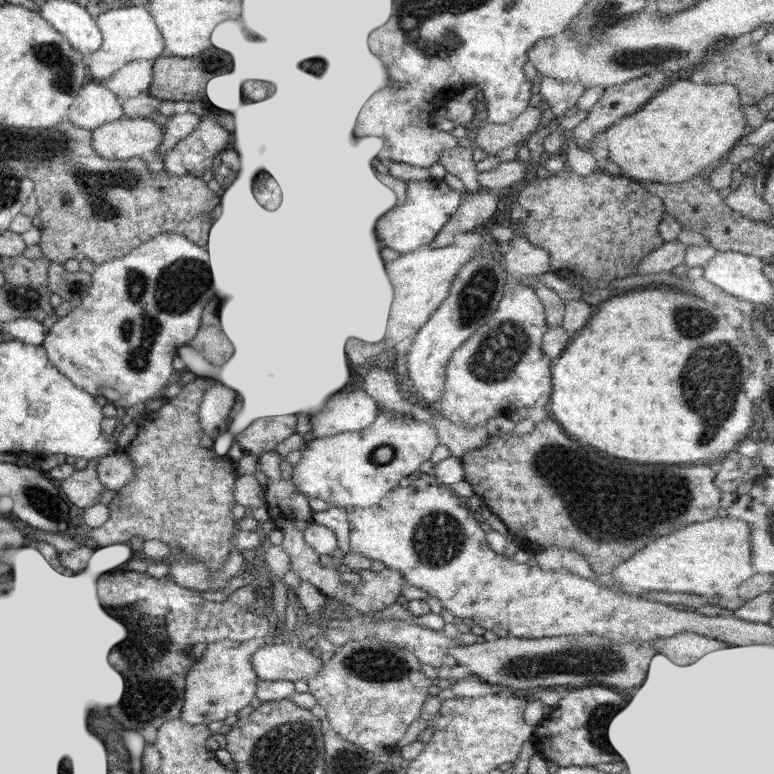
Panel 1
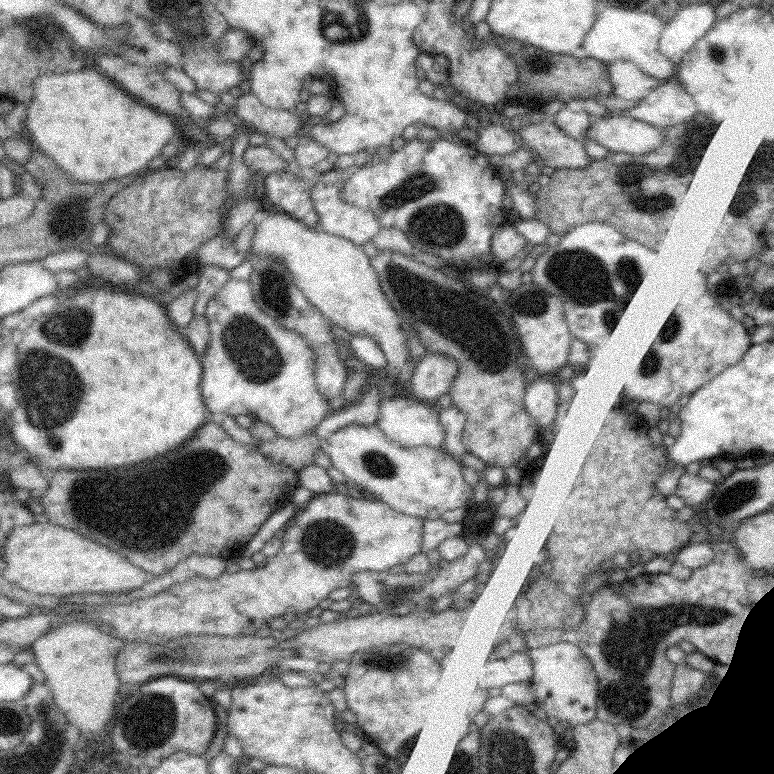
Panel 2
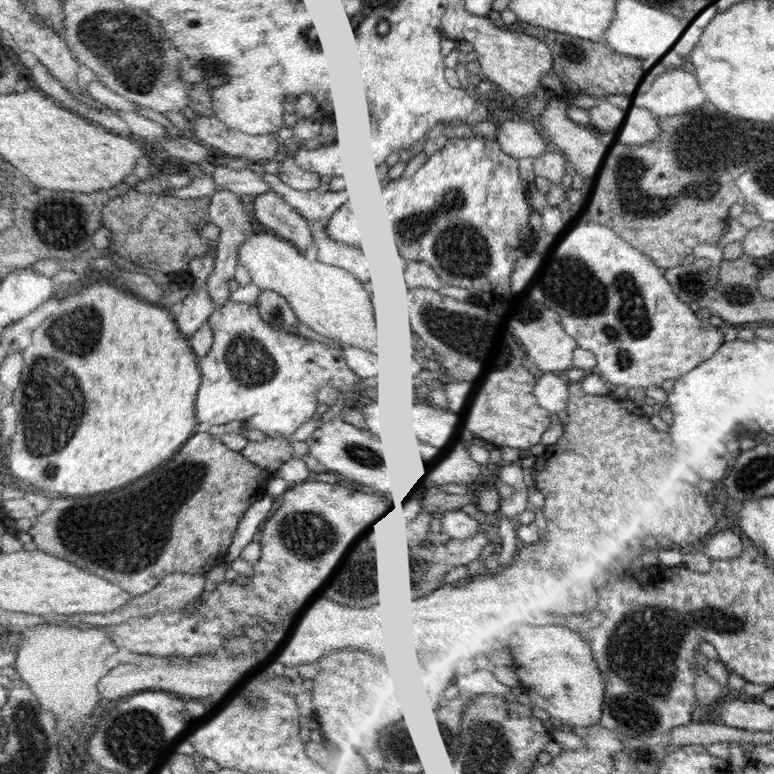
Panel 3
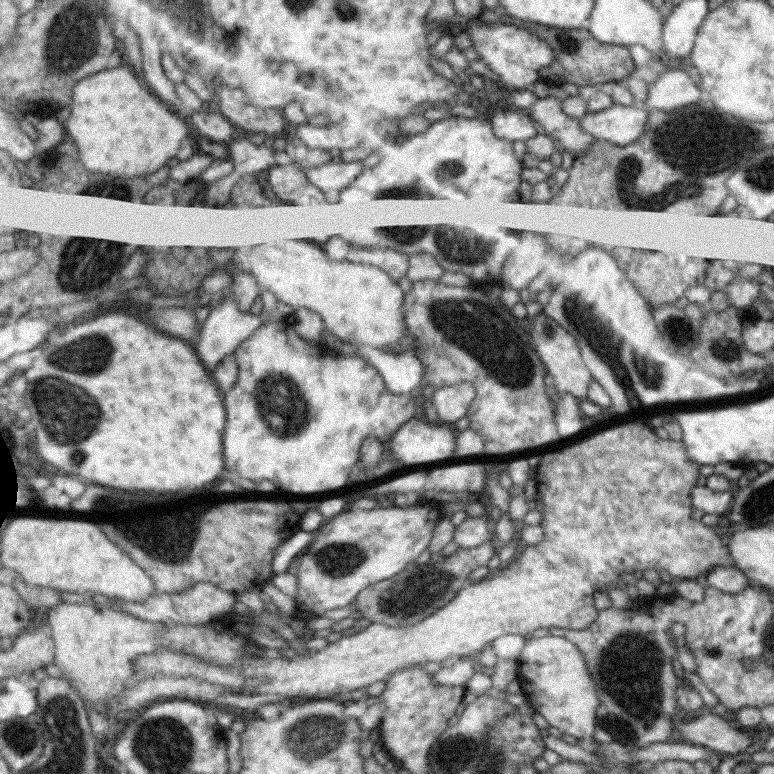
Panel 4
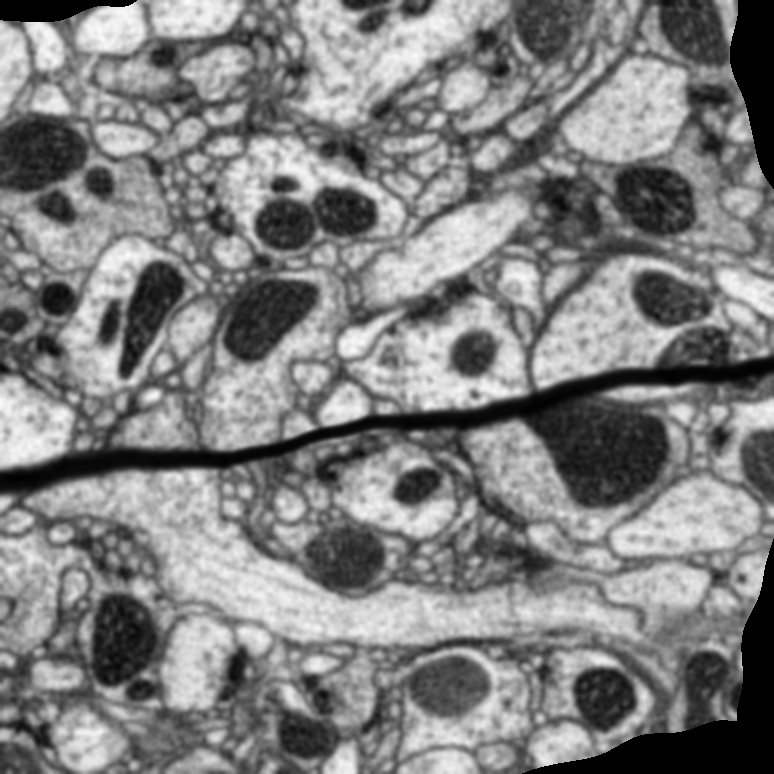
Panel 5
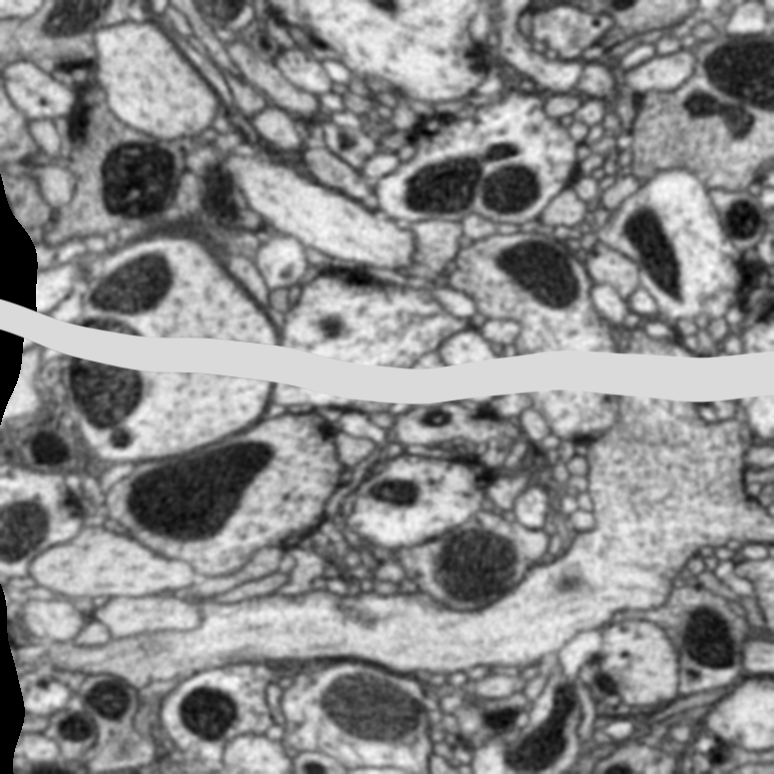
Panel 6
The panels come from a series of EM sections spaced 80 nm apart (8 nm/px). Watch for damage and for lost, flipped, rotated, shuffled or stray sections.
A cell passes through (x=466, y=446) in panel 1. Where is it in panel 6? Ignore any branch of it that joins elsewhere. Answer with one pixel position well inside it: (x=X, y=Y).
(x=354, y=451)

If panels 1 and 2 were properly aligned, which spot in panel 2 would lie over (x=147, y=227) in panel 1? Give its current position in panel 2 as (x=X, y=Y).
(x=616, y=219)

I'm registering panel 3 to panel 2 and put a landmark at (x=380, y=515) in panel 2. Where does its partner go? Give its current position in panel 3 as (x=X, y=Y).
(x=368, y=508)

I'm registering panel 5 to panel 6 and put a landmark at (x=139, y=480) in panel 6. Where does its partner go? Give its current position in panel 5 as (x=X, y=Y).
(x=655, y=423)

